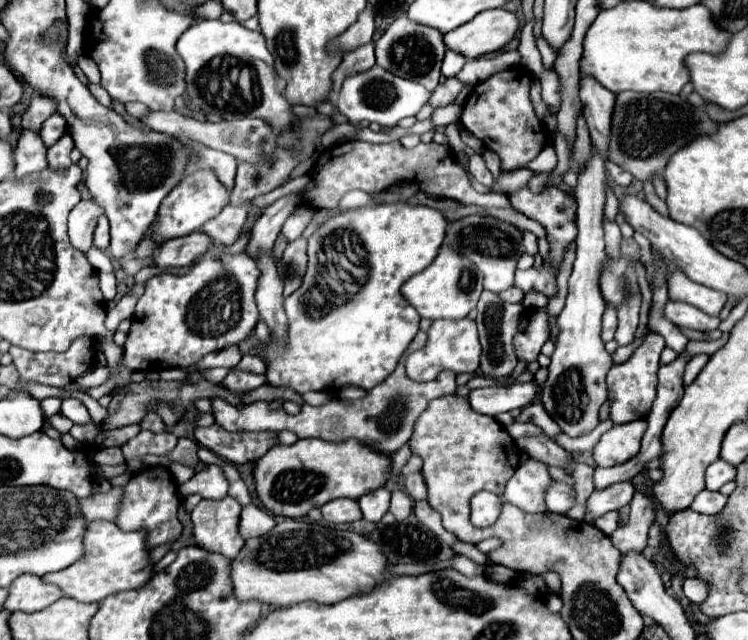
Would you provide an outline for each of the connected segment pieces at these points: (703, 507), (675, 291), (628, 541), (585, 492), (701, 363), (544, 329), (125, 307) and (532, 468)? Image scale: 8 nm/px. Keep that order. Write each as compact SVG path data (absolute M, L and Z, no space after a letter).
M703 489L691 505L693 511L705 513L705 515L717 515L717 513L723 511L723 507L725 507L725 495L713 493L713 491L707 491L707 489Z
M675 271L669 277L669 299L671 301L685 301L689 305L699 307L701 311L707 311L709 315L719 315L723 309L727 295L721 291L713 291L705 285L693 283L691 279L685 277L685 273Z
M645 471L631 479L631 483L635 487L635 495L633 495L633 501L631 501L631 517L629 517L629 521L625 523L625 527L619 527L611 535L613 545L621 553L625 553L625 551L643 551L645 545L647 545L647 531L649 531L651 523L655 521L653 503L641 491L643 475L645 475Z
M575 461L573 463L573 479L575 479L575 493L577 493L577 507L573 507L573 511L569 511L571 519L583 519L585 513L585 499L595 491L595 483L593 483L593 467Z
M695 355L689 363L687 363L687 367L685 367L685 377L683 377L683 385L689 385L697 375L699 375L699 371L705 367L705 363L709 361L709 357L707 355Z
M537 309L533 313L529 311L527 315L523 315L521 327L515 335L517 357L529 363L535 361L547 339L549 339L549 323L547 323L545 309Z
M137 283L109 313L107 313L107 319L105 319L105 327L109 329L109 331L115 331L117 329L117 325L123 321L123 319L127 319L127 317L131 317L133 315L133 311L135 311L135 303L137 303L137 299L141 297L141 293L143 293L143 289L145 289L145 285L143 283Z
M529 457L509 479L505 487L505 501L529 513L543 513L545 507L545 491L551 485L551 475L547 465L539 459Z

